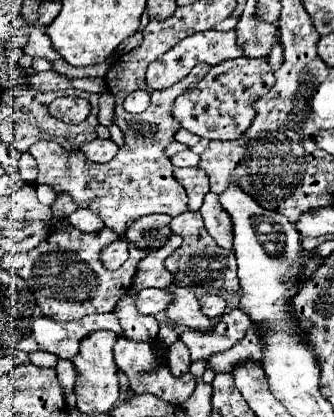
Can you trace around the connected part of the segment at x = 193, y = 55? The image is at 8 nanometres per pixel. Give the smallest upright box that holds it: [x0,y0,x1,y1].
[146,30,244,90]

